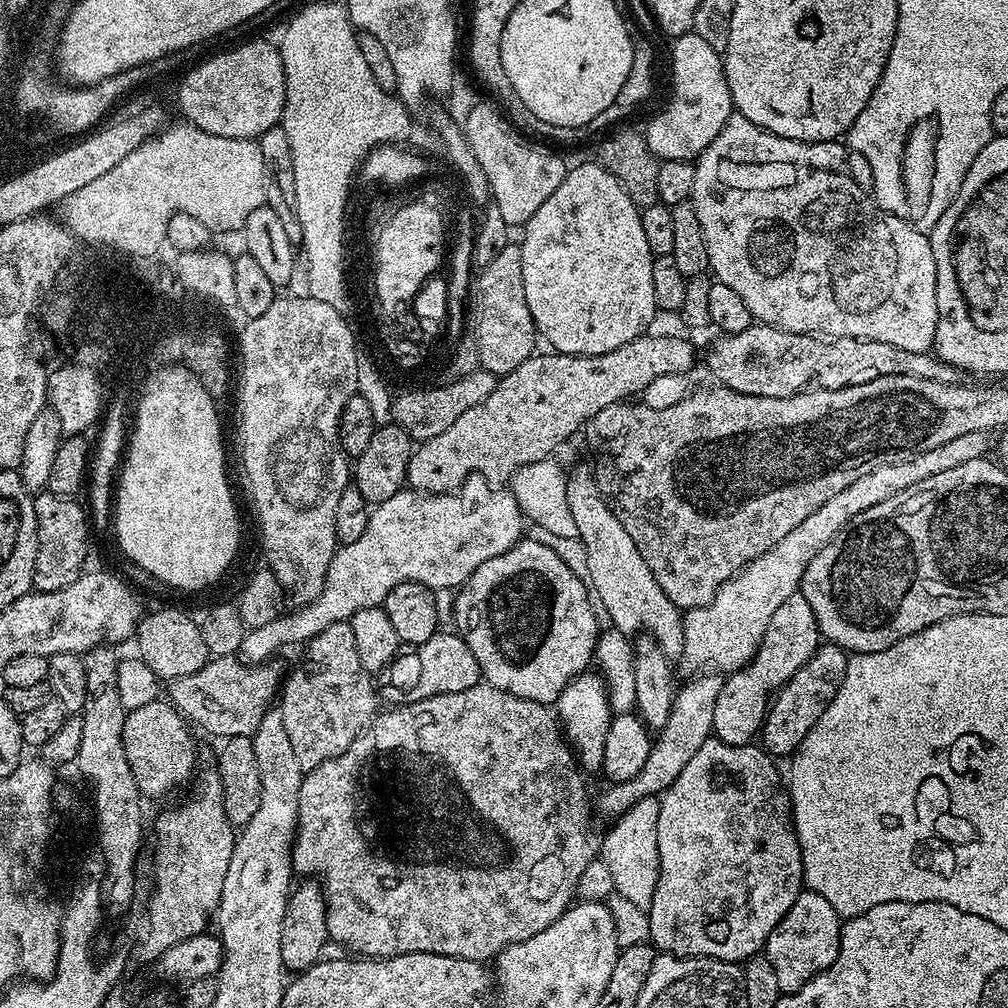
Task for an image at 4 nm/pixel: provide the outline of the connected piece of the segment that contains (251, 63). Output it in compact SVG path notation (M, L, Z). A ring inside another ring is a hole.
M248 40L237 48L192 68L184 76L176 98L185 116L195 127L212 135L222 132L220 116L236 124L240 134L263 134L285 119L284 103L288 100L288 76L281 51L275 43Z

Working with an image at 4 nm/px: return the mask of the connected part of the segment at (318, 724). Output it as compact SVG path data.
M351 623L326 626L324 632L318 633L311 641L310 646L312 649L308 652L308 665L298 669L289 680L287 677L283 681L284 701L278 705L280 717L284 719L286 726L286 734L290 738L290 746L294 746L294 754L306 770L317 768L330 758L339 758L378 715L378 688L362 662Z

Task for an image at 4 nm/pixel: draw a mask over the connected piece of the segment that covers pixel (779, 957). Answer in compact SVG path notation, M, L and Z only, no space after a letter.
M811 890L801 891L800 897L790 906L788 913L774 926L766 945L766 955L774 971L778 974L781 993L796 992L806 982L820 975L831 966L840 953L840 930L842 918L822 898L822 894Z

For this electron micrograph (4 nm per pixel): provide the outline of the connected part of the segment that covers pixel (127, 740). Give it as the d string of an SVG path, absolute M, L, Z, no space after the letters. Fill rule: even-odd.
M164 698L146 702L146 706L138 706L125 715L122 742L126 746L126 758L130 758L137 780L152 783L143 785L145 797L164 796L176 783L182 784L187 780L196 758L188 727L189 721Z

